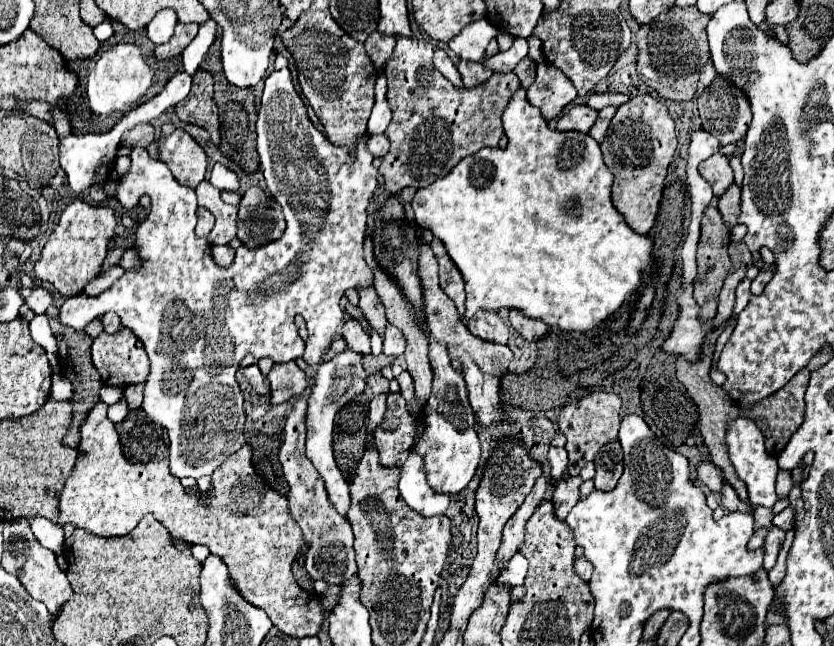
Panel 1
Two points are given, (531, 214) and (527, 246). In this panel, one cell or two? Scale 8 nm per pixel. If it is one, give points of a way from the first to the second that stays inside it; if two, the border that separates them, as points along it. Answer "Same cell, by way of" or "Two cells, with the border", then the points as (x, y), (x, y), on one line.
Same cell, by way of (529, 230)

